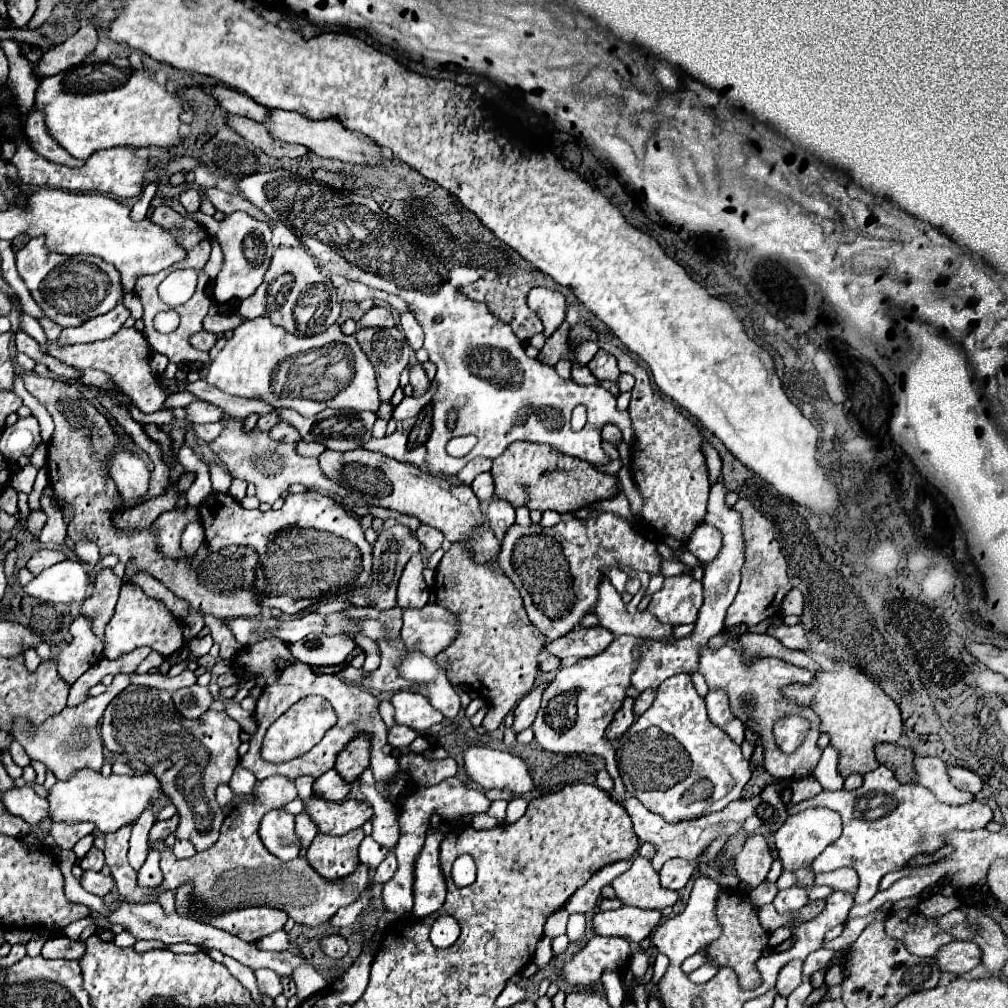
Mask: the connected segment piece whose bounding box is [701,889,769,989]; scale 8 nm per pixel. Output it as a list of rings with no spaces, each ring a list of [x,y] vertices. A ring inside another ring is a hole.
[[[721,889],[721,895],[717,897],[715,915],[717,915],[717,921],[721,923],[723,933],[719,939],[709,943],[709,947],[705,947],[701,951],[707,955],[709,963],[713,963],[717,967],[735,969],[737,975],[741,977],[741,985],[745,989],[757,987],[761,983],[761,975],[757,973],[757,969],[753,965],[761,957],[763,949],[767,947],[769,933],[761,927],[761,923],[757,919],[757,909],[753,907],[753,903],[749,903],[749,895],[739,889]]]

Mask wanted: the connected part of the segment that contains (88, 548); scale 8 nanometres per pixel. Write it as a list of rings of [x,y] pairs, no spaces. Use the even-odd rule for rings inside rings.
[[[83,539],[77,543],[77,559],[87,563],[87,565],[97,565],[99,563],[99,549],[95,543]]]

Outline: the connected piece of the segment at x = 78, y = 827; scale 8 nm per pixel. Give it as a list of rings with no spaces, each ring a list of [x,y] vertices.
[[[53,823],[53,829],[51,829],[51,835],[57,843],[59,849],[73,849],[75,843],[89,835],[93,831],[93,823],[73,823],[73,825],[67,825],[67,823]]]

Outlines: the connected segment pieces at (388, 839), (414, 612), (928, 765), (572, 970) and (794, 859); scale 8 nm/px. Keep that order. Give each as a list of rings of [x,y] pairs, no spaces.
[[[359,783],[365,801],[373,807],[375,811],[375,819],[373,819],[373,839],[379,839],[379,843],[387,849],[393,849],[397,845],[399,839],[399,823],[397,823],[397,809],[395,805],[381,797],[379,791],[375,789],[375,785],[363,785]]]
[[[427,603],[423,609],[403,609],[403,643],[421,643],[425,655],[437,655],[443,651],[459,631],[459,621],[447,609]]]
[[[915,757],[913,771],[915,771],[915,779],[911,783],[927,787],[943,803],[961,805],[961,803],[969,803],[973,799],[971,793],[959,791],[957,787],[953,787],[949,783],[945,763],[937,757]]]
[[[593,937],[561,967],[563,981],[591,989],[601,983],[603,971],[623,973],[629,967],[631,945],[625,937]]]
[[[813,807],[799,811],[795,815],[789,815],[783,827],[775,833],[775,847],[779,851],[779,859],[783,863],[783,871],[795,873],[797,869],[811,865],[813,859],[835,839],[841,837],[841,817],[829,809]]]

